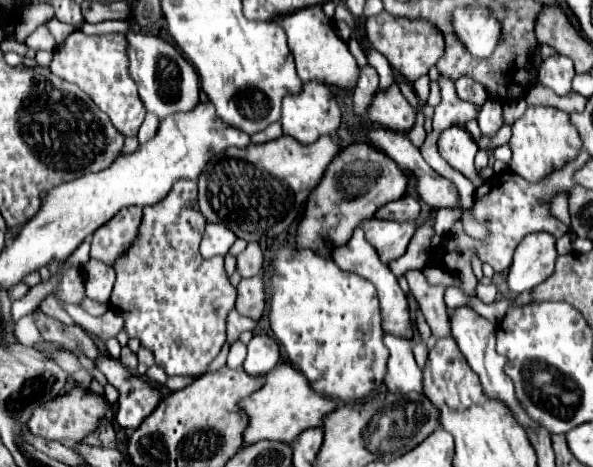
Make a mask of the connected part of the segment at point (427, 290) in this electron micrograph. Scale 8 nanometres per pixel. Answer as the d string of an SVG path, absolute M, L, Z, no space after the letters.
M422 270L406 272L406 280L410 284L412 296L420 304L420 310L422 310L428 326L432 328L432 334L436 338L448 336L450 334L450 318L448 318L448 308L444 304L444 286L428 284Z

